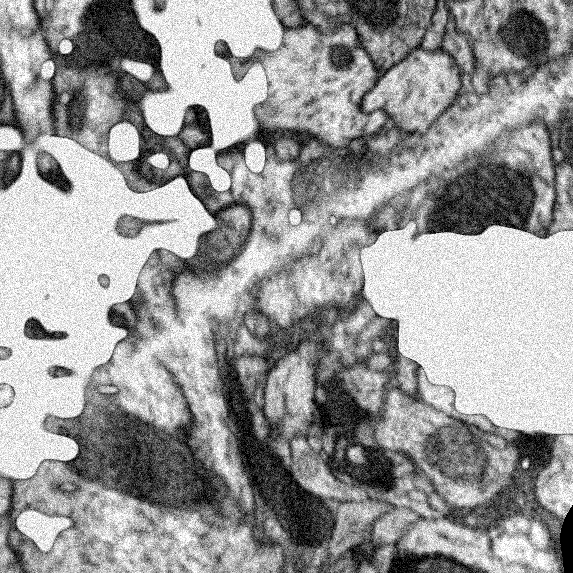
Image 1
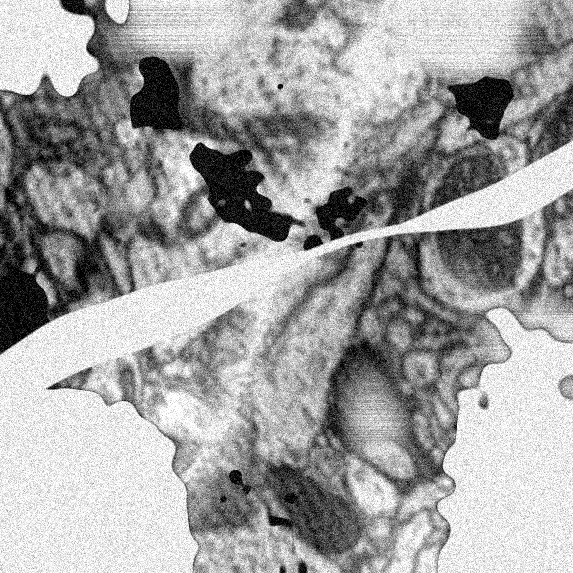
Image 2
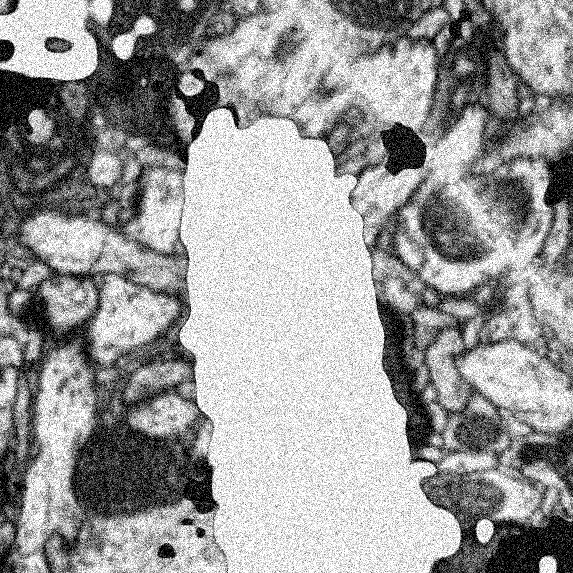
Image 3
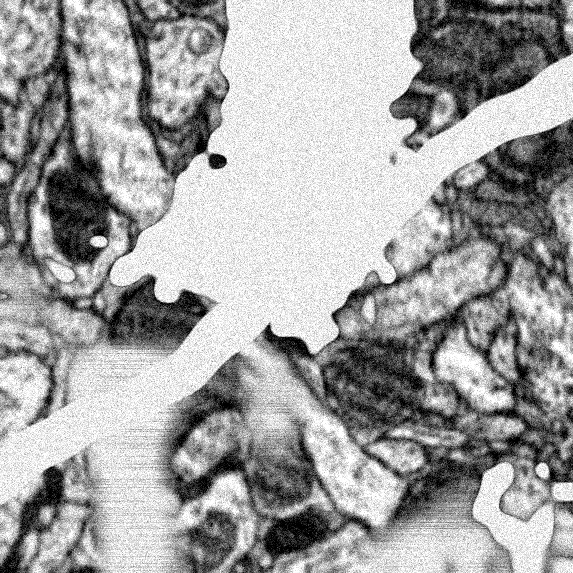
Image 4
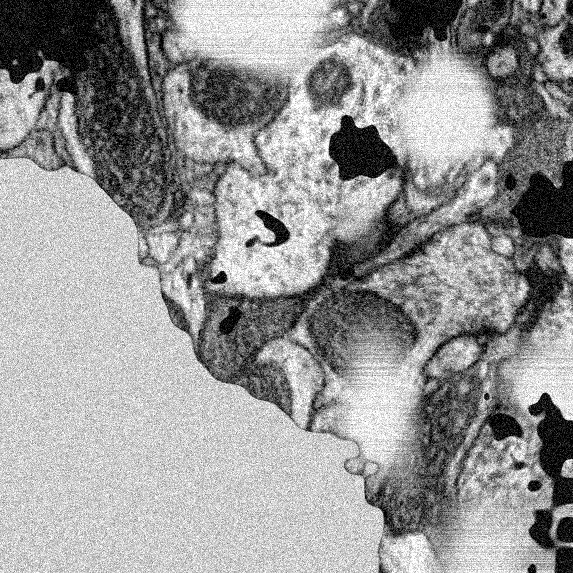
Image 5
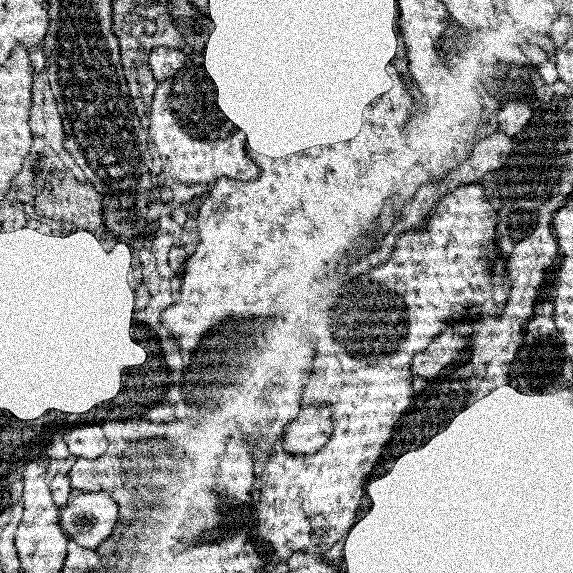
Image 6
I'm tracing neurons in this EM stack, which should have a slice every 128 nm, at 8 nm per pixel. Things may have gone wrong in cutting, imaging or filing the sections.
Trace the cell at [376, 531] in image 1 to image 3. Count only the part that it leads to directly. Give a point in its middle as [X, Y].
[474, 462]

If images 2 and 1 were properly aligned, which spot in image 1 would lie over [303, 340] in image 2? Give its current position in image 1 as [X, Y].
[303, 337]

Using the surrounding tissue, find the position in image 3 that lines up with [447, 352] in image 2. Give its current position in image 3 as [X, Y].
[426, 321]

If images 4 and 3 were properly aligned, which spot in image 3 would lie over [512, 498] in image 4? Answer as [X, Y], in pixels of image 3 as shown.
[71, 485]

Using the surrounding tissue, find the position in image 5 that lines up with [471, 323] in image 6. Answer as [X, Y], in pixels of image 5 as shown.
[477, 331]

